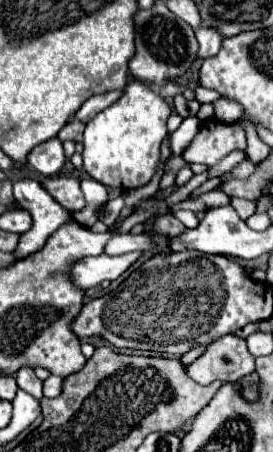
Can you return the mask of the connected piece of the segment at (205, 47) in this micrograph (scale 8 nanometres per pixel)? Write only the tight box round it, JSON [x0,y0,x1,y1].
[196,27,222,59]

